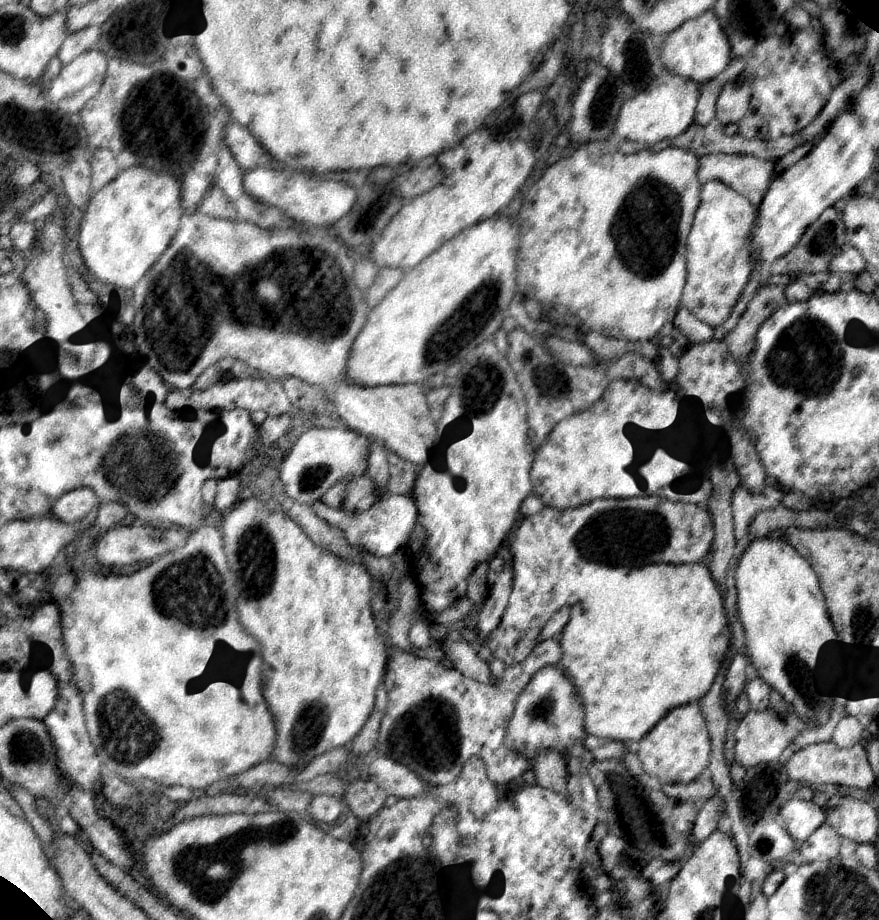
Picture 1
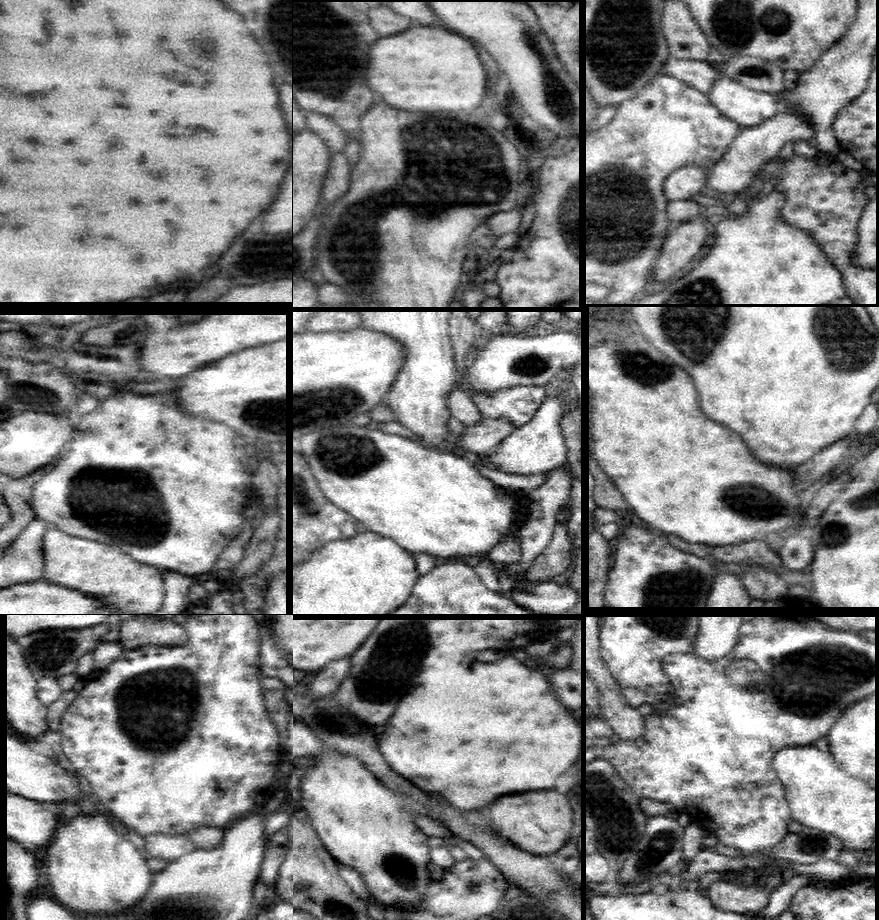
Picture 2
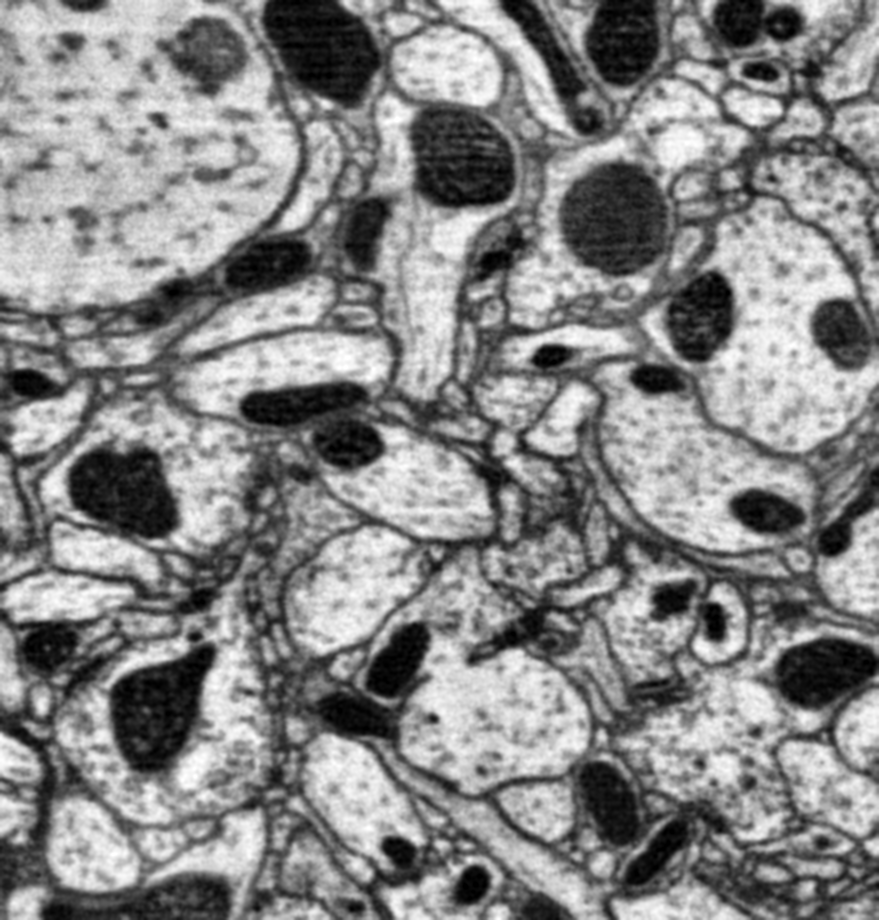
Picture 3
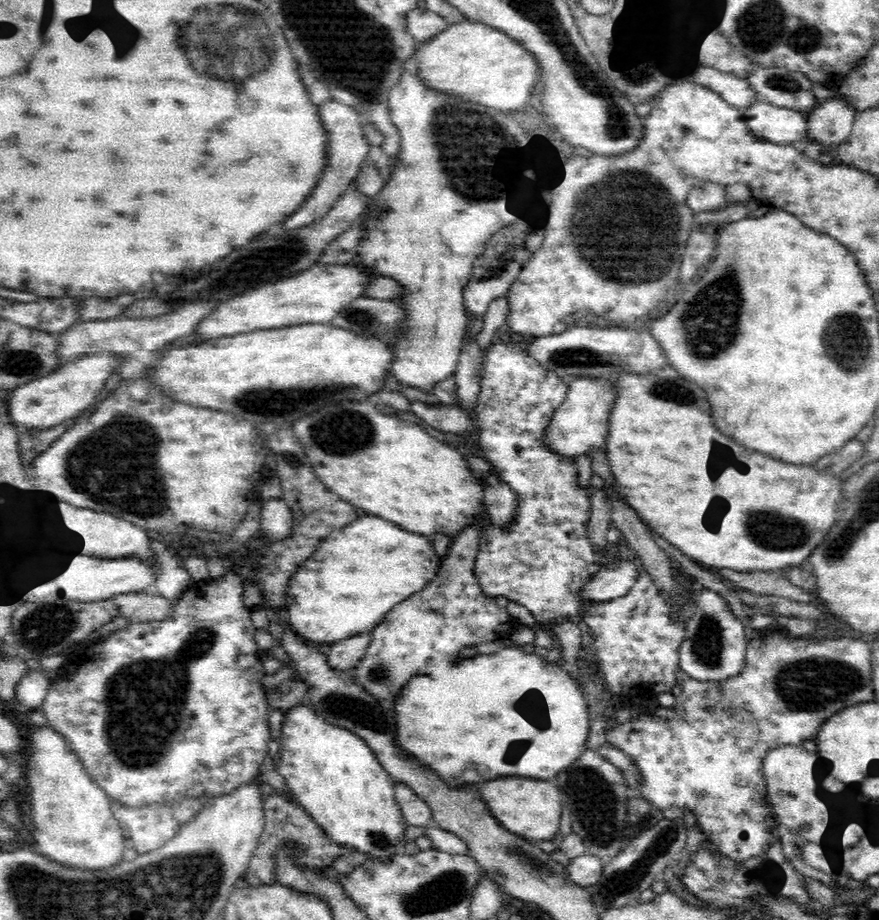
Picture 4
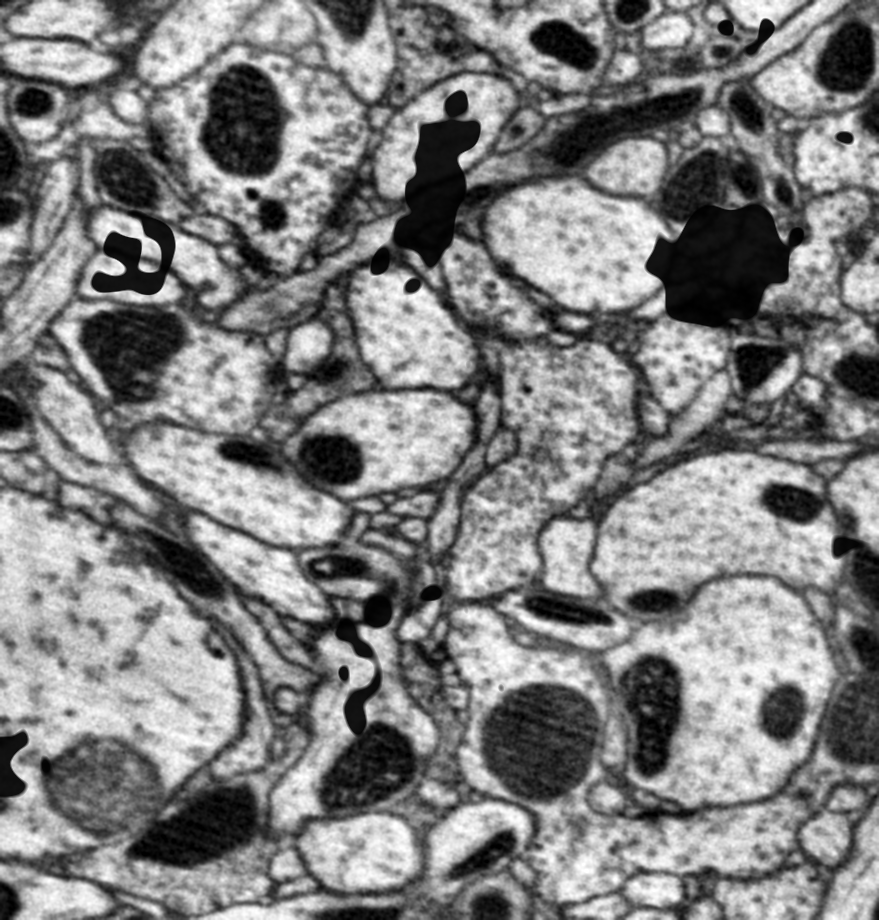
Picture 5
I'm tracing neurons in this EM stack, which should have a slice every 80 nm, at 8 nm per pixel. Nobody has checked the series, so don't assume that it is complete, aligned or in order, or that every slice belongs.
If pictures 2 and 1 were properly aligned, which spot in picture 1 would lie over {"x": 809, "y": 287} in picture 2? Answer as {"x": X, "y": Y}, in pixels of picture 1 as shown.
{"x": 88, "y": 671}

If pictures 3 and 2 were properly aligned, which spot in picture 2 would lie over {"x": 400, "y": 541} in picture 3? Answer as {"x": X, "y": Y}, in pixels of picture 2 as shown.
{"x": 395, "y": 546}

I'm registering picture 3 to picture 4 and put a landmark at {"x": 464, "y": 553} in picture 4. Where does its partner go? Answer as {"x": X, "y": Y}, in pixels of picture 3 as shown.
{"x": 468, "y": 552}

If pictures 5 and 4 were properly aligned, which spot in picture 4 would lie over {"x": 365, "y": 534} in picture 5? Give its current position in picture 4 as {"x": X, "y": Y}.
{"x": 394, "y": 366}

